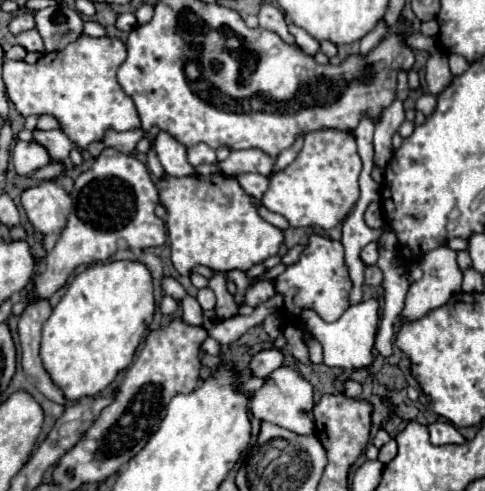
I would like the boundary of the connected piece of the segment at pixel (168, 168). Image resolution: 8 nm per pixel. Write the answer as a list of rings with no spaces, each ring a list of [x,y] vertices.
[[[160,132],[156,136],[156,152],[158,152],[158,160],[166,174],[170,176],[194,174],[194,168],[186,160],[186,148],[180,142],[172,140],[172,136],[168,136],[166,132]]]

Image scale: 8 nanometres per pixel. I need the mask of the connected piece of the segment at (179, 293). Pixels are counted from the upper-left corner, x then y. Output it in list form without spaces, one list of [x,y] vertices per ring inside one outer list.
[[[164,278],[162,288],[164,288],[164,292],[166,292],[168,296],[172,296],[172,298],[176,298],[176,300],[182,300],[182,298],[186,296],[186,290],[184,290],[184,288],[180,286],[180,282],[174,280],[174,278]]]

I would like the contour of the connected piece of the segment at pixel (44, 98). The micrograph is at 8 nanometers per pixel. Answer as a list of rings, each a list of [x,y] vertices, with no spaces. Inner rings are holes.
[[[80,36],[76,42],[68,44],[60,52],[44,54],[36,64],[26,62],[4,62],[4,84],[6,94],[14,102],[16,110],[22,116],[42,116],[52,114],[62,124],[62,130],[76,142],[80,148],[86,148],[90,142],[100,140],[106,128],[118,132],[140,128],[140,118],[136,106],[122,92],[116,70],[126,60],[126,42],[112,36],[90,38]]]

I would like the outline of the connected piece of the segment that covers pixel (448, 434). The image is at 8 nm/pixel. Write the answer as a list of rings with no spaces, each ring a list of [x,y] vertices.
[[[434,422],[428,426],[432,444],[464,444],[462,434],[448,422]]]

